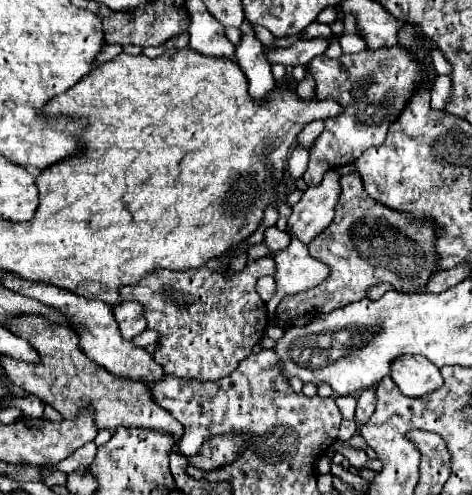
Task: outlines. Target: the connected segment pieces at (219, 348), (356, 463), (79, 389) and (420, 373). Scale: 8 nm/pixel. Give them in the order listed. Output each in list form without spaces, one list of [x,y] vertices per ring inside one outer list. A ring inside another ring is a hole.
[[[262,257],[258,261],[246,263],[240,273],[226,279],[222,269],[216,271],[214,259],[200,269],[160,269],[160,273],[150,273],[150,277],[144,277],[144,281],[138,285],[120,289],[120,297],[124,301],[140,301],[144,306],[147,328],[160,333],[154,359],[168,375],[196,381],[218,381],[228,377],[264,337],[268,327],[268,311],[256,293],[256,281],[272,273],[276,273],[274,259]],[[152,295],[162,295],[162,303],[148,305]]]
[[[337,440],[333,445],[336,452],[342,453],[347,458],[352,466],[355,468],[369,468],[379,473],[383,465],[380,460],[371,460],[363,450],[355,450],[353,448],[345,447],[343,442]]]
[[[24,315],[10,323],[10,331],[30,341],[30,345],[40,355],[40,365],[28,365],[12,361],[10,357],[2,357],[2,365],[8,373],[8,379],[14,385],[22,387],[26,393],[32,393],[44,403],[52,405],[56,411],[60,411],[64,419],[76,421],[84,407],[92,407],[96,427],[108,429],[110,433],[114,433],[116,427],[124,425],[170,433],[176,443],[184,435],[184,427],[180,425],[180,421],[176,421],[166,409],[160,409],[146,385],[136,385],[136,381],[124,381],[124,377],[112,377],[112,373],[88,359],[80,349],[80,337],[74,329],[56,325],[52,327],[44,317]]]
[[[398,357],[392,363],[392,379],[406,397],[424,397],[442,385],[442,375],[426,357]]]

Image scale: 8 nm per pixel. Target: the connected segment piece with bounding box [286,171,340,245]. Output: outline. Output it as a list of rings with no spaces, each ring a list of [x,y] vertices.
[[[328,171],[320,185],[308,187],[302,199],[292,207],[292,215],[288,219],[288,235],[300,239],[308,245],[320,231],[332,223],[334,205],[340,195],[338,173]]]

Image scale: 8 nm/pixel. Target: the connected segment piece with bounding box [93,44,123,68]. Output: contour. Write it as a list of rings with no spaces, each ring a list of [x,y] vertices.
[[[106,44],[97,56],[93,64],[93,68],[96,68],[101,63],[112,60],[116,55],[120,54],[121,52],[123,52],[122,46]]]

